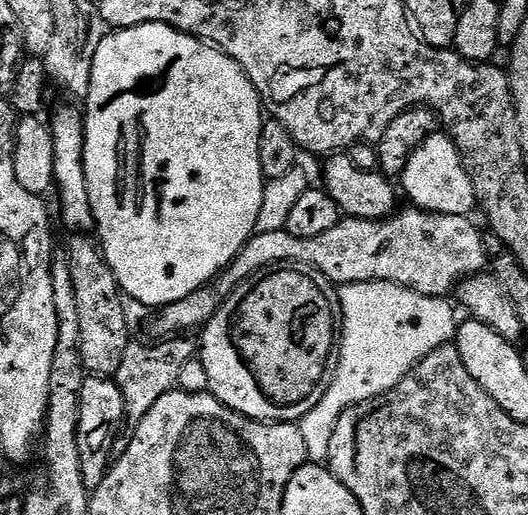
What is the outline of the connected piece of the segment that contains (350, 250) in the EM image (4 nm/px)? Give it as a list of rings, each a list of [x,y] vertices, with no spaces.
[[[399,209],[390,217],[375,219],[343,217],[333,226],[310,237],[296,237],[285,229],[260,230],[231,260],[225,276],[231,285],[238,285],[250,280],[260,269],[284,261],[298,261],[321,272],[335,285],[386,279],[389,283],[399,283],[422,295],[443,297],[443,287],[447,287],[447,283],[456,286],[456,282],[451,280],[455,271],[463,271],[463,267],[484,270],[479,266],[479,242],[484,240],[484,236],[470,223],[472,220],[468,216],[411,210]]]

